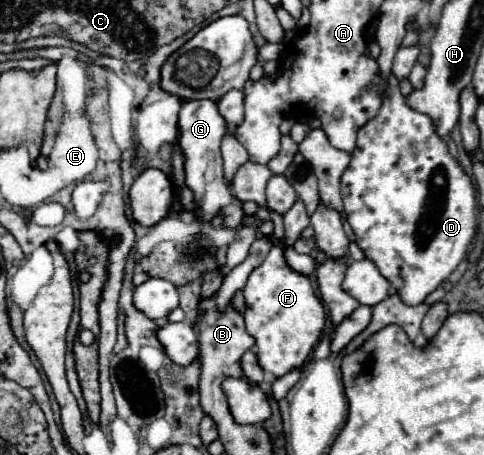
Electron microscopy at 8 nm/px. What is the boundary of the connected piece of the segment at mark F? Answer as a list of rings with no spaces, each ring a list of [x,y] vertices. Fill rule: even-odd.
[[[269,236],[272,251],[269,260],[265,260],[252,270],[248,282],[242,290],[246,300],[244,322],[248,334],[256,340],[256,356],[262,370],[274,374],[276,378],[288,374],[294,368],[300,368],[306,358],[312,354],[324,332],[324,306],[314,292],[314,286],[308,276],[294,272],[284,258],[284,250],[273,242]]]

